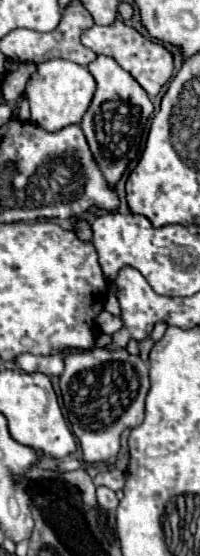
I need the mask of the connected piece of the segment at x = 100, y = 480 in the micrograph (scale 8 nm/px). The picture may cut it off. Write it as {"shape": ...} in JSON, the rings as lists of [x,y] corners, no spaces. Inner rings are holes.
{"shape":[[[112,468],[112,470],[104,470],[104,472],[98,472],[96,474],[96,478],[94,478],[94,484],[96,486],[108,486],[110,490],[122,490],[122,486],[124,486],[124,474],[120,472],[120,470],[116,470],[116,468]]]}

